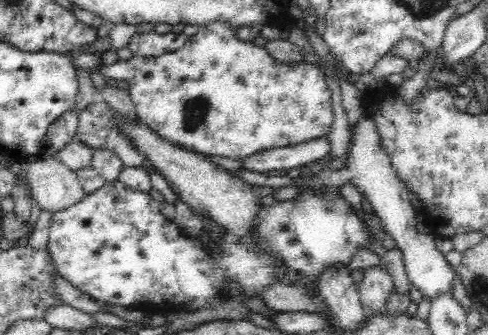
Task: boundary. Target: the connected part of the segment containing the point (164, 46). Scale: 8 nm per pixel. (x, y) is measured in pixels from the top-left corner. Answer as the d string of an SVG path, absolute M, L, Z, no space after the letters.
M150 32L145 34L134 34L128 48L138 57L158 57L164 53L172 53L180 49L187 40L184 32L178 34L171 32L158 34Z

